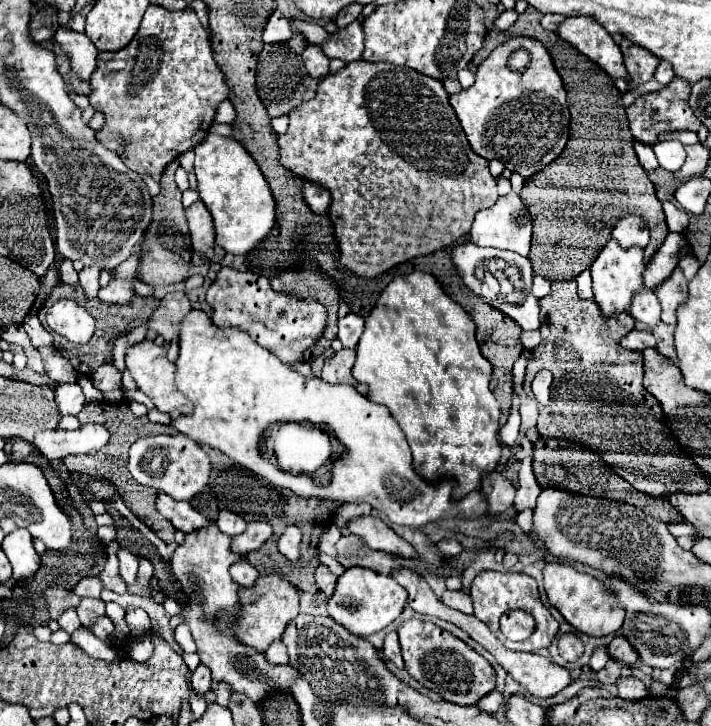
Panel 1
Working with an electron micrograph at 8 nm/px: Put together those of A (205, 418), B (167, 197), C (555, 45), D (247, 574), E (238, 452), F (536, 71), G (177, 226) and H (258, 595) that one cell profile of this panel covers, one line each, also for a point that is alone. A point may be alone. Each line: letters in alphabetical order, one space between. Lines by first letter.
A E
B G
C
D
F
H

